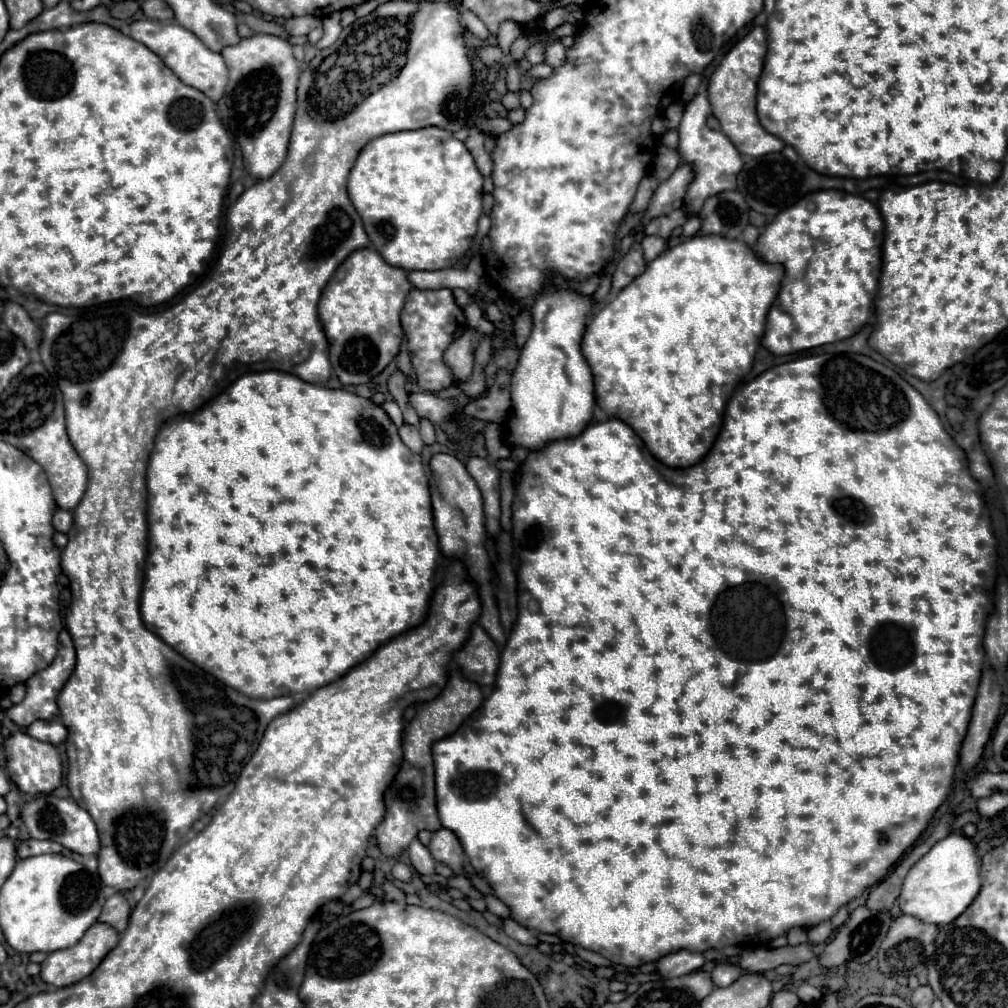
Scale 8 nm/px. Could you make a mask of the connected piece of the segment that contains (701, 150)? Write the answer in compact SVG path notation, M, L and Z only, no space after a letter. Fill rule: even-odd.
M704 79L696 97L686 103L682 121L678 125L678 133L680 133L678 151L682 155L682 161L692 163L696 169L696 177L688 185L688 193L684 199L684 211L688 215L696 215L708 197L722 193L722 191L728 191L728 189L736 189L736 175L742 169L742 157L736 151L736 147L732 145L732 141L728 141L728 137L724 137L724 133L712 131L706 125L706 117L710 115L710 101L708 101L706 87L708 87L708 81Z

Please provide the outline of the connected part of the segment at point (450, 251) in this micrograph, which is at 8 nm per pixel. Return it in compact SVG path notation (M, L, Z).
M424 127L424 129L416 129L416 131L398 131L398 133L388 133L388 135L382 135L378 139L372 139L360 151L360 155L358 155L358 159L356 159L356 163L354 163L352 171L350 171L348 195L350 195L350 201L354 203L356 211L360 213L364 229L366 229L372 245L376 247L376 251L384 257L384 261L388 265L402 267L406 271L416 271L416 269L420 269L420 271L436 271L436 269L454 267L466 255L466 251L470 249L470 245L472 245L470 239L476 235L478 217L482 215L482 175L476 169L474 157L470 155L470 151L466 149L466 145L462 141L458 141L450 131L440 129L440 127Z

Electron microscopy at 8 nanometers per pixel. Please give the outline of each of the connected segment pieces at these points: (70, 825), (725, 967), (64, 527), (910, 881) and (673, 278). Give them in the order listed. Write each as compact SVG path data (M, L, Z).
M38 795L38 799L24 805L22 821L24 821L30 837L34 837L34 839L56 841L62 847L66 847L78 855L96 857L100 851L100 839L98 839L94 821L86 809L76 805L74 799L60 799L54 795Z
M716 963L712 971L712 981L716 987L728 987L742 975L742 969L734 963Z
M58 509L54 513L54 527L56 531L62 531L62 533L68 533L70 527L72 527L72 511L66 511L66 509Z
M952 831L950 835L934 843L934 847L912 865L902 883L898 901L902 913L918 917L924 923L946 925L952 923L960 913L964 913L964 909L980 891L980 885L980 861L976 857L974 843L966 835Z
M694 235L686 241L682 241L680 245L674 245L668 251L660 253L654 261L650 261L646 265L646 271L642 275L638 275L628 287L624 287L612 303L602 307L600 313L596 313L586 327L586 333L582 339L582 353L584 353L588 365L592 367L592 373L594 373L598 405L602 409L606 409L612 417L618 417L624 423L628 423L638 433L638 437L646 443L648 451L664 465L686 469L686 467L700 463L720 431L722 415L724 415L724 407L726 407L728 397L732 395L732 391L734 391L736 383L742 379L742 375L746 375L752 367L758 343L764 335L766 313L778 295L782 277L784 277L782 265L768 265L766 261L760 261L760 257L756 257L754 249L748 247L744 241L726 239L722 235Z

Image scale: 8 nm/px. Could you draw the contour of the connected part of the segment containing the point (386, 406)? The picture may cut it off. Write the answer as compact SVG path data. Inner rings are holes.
M386 401L386 403L382 403L382 409L388 413L388 417L394 421L396 427L402 427L402 411L400 411L400 407L396 405L396 401Z

